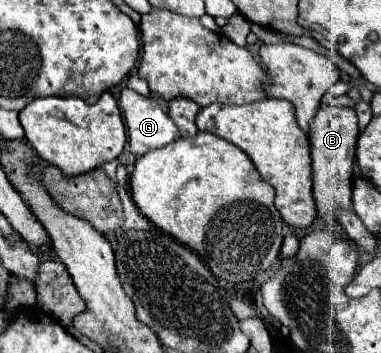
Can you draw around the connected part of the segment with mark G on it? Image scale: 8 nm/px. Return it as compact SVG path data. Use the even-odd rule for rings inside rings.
M124 89L120 93L120 109L128 125L128 143L134 155L144 155L178 139L178 127L152 97Z

